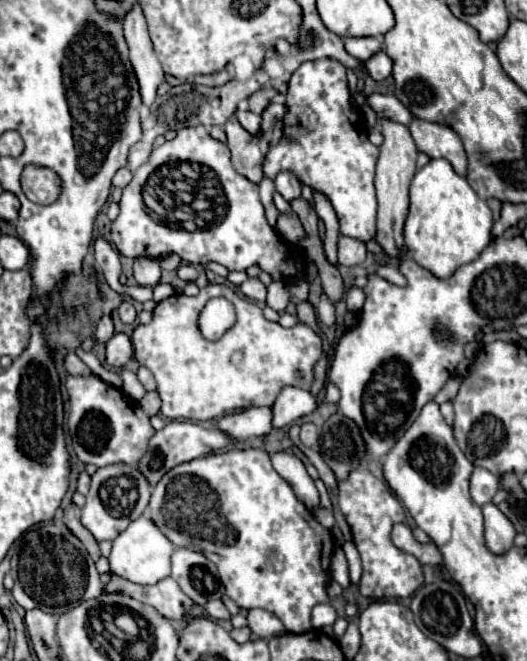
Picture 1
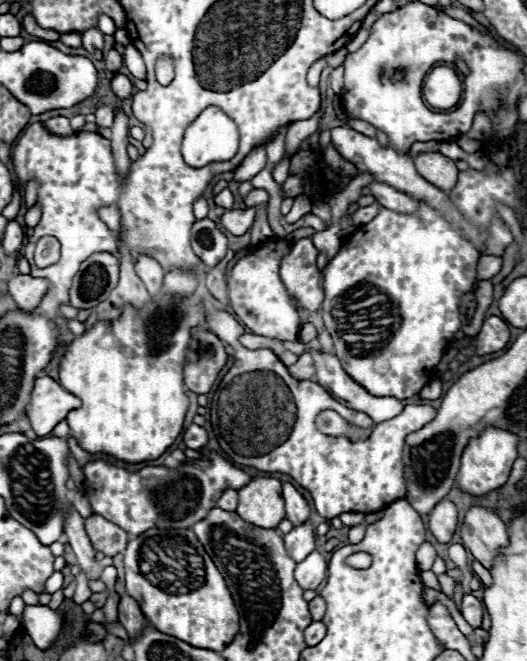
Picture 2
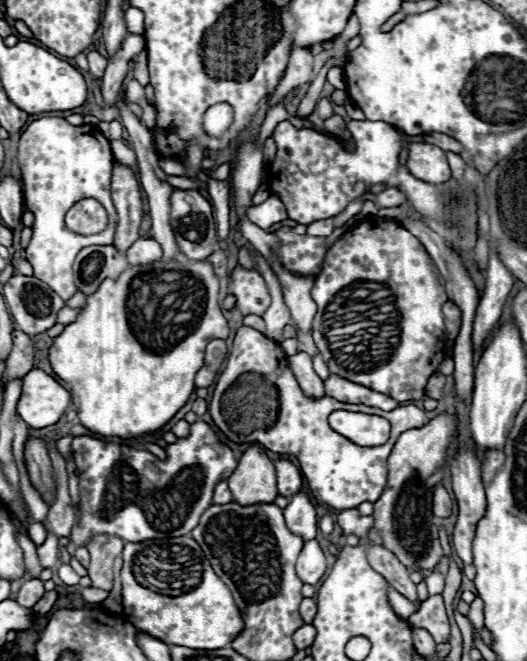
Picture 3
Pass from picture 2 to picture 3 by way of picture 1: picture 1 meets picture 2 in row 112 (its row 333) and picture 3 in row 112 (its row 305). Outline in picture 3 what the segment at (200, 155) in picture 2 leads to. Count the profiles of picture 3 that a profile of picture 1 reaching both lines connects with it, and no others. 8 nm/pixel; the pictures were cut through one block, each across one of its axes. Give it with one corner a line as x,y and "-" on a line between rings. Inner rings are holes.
216,104
208,108
202,122
210,136
222,136
228,130
228,124
232,124
232,108
228,108
228,104

